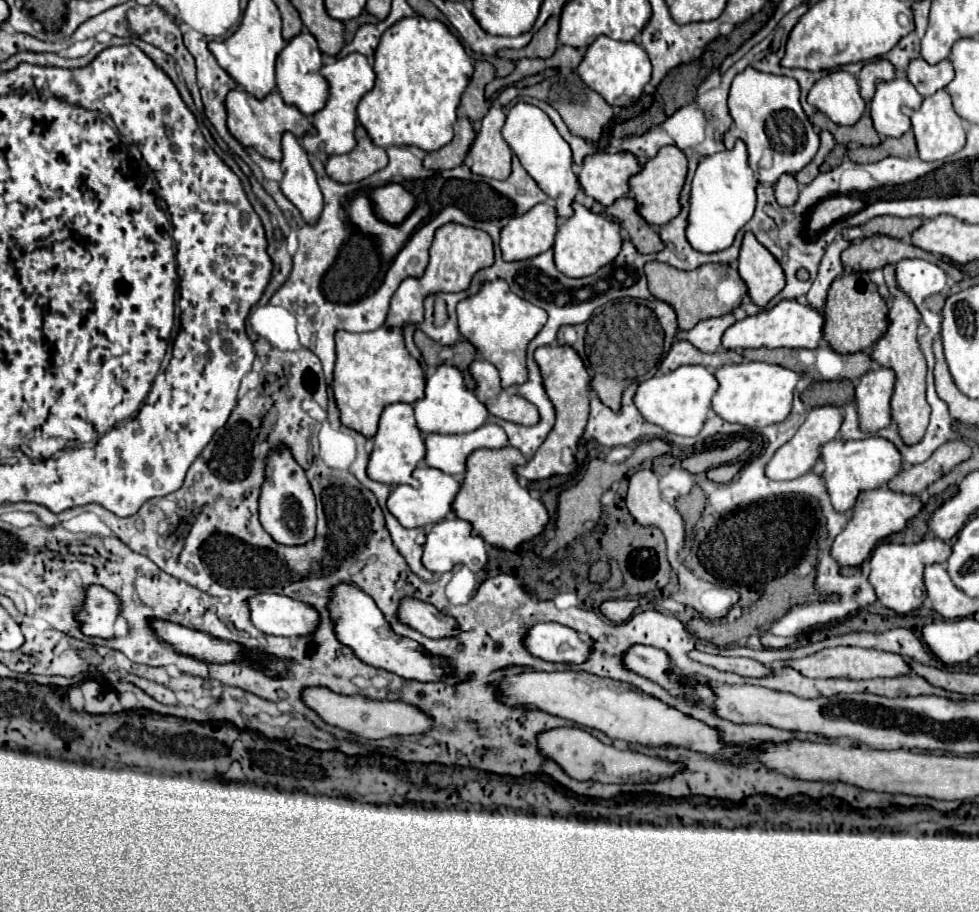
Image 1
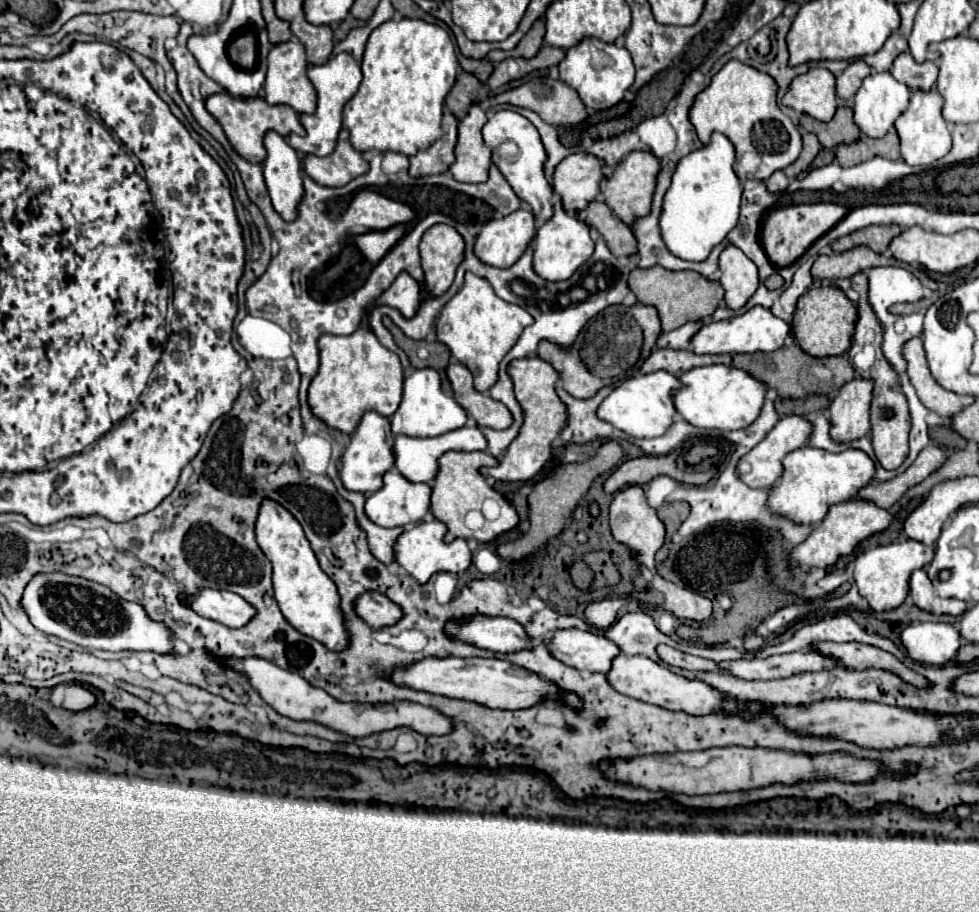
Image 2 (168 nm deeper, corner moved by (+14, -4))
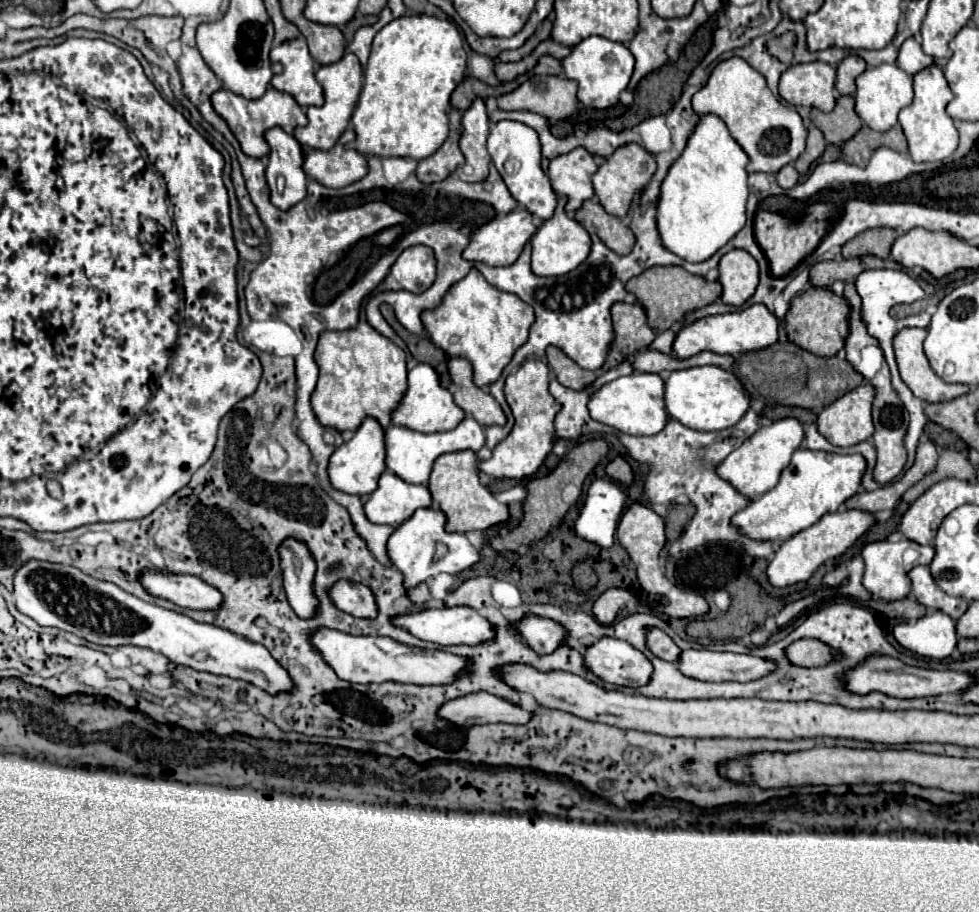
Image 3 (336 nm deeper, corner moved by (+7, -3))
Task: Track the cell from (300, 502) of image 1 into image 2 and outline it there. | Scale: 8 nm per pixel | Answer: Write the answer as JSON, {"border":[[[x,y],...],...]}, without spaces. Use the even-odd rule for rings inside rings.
{"border":[[[264,501],[256,521],[256,541],[274,567],[274,597],[284,619],[300,633],[324,643],[332,651],[348,647],[348,631],[338,607],[338,591],[334,581],[320,569],[318,559],[300,527],[300,523],[278,503]]]}

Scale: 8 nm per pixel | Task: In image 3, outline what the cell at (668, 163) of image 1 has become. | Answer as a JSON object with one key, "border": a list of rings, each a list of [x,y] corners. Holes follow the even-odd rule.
{"border":[[[627,144],[625,148],[617,148],[617,152],[613,152],[613,156],[609,156],[607,162],[599,166],[599,170],[593,174],[593,188],[603,208],[613,216],[623,218],[627,216],[635,194],[639,194],[649,184],[653,172],[655,172],[653,154],[645,152],[645,148],[637,144]]]}

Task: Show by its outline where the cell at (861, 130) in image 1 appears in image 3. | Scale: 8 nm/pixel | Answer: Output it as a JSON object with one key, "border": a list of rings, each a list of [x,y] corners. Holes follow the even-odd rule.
{"border":[[[839,96],[835,110],[827,114],[811,108],[811,122],[823,132],[825,140],[835,146],[843,146],[861,128],[861,120],[855,114],[853,96]]]}

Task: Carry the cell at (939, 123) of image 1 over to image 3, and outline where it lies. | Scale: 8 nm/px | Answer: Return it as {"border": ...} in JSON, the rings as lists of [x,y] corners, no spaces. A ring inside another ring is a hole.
{"border":[[[937,64],[917,72],[913,76],[913,88],[915,88],[913,102],[899,112],[899,124],[903,126],[903,132],[909,142],[909,154],[915,162],[943,160],[943,158],[951,156],[959,144],[957,128],[953,126],[953,120],[945,112],[947,104],[953,100],[953,92],[949,90],[943,70]]]}

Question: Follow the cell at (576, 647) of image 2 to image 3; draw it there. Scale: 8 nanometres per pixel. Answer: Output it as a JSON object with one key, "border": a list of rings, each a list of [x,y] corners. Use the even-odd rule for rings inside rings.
{"border":[[[527,616],[525,620],[521,620],[521,624],[517,624],[517,628],[523,634],[523,640],[529,644],[529,648],[533,648],[537,654],[551,654],[557,648],[569,644],[567,628],[555,620]]]}

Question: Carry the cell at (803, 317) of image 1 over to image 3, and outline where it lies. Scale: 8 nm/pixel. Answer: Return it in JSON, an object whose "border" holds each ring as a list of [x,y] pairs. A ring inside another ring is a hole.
{"border":[[[753,304],[739,312],[729,312],[721,316],[707,316],[703,320],[693,322],[691,326],[685,326],[677,332],[677,340],[673,344],[673,350],[679,358],[689,358],[697,352],[711,350],[717,354],[735,354],[735,352],[749,352],[749,350],[761,350],[779,340],[779,320],[773,312],[767,310],[765,304]]]}

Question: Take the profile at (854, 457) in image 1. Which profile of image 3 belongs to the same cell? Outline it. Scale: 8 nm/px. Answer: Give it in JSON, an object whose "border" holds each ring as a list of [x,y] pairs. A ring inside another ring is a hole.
{"border":[[[799,448],[793,452],[789,466],[781,472],[779,484],[773,490],[765,492],[761,498],[759,496],[753,498],[747,508],[743,508],[741,512],[733,516],[731,522],[735,526],[741,526],[743,534],[747,534],[753,540],[785,540],[787,536],[795,536],[797,532],[817,524],[817,520],[821,520],[825,512],[837,512],[845,504],[845,500],[853,496],[857,488],[861,486],[865,468],[867,468],[867,460],[861,454],[829,454],[829,452],[815,452],[815,450]]]}

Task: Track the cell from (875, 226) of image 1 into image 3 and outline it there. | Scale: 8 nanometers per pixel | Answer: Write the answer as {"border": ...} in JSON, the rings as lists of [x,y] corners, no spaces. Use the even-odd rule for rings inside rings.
{"border":[[[893,228],[865,230],[843,244],[843,258],[857,258],[857,256],[867,256],[867,254],[887,258],[897,236],[899,234]]]}

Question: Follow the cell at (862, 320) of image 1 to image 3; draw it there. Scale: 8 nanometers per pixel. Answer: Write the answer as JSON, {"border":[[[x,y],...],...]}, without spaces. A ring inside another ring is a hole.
{"border":[[[811,286],[791,302],[791,308],[785,316],[787,336],[791,342],[815,356],[835,356],[839,350],[843,350],[849,336],[849,316],[851,308],[843,296],[837,296],[829,288]]]}

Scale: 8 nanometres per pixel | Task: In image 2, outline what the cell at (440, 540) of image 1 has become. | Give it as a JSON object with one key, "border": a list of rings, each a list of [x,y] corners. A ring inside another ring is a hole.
{"border":[[[438,519],[416,523],[412,529],[406,529],[398,535],[398,541],[394,543],[394,559],[400,567],[406,569],[408,575],[412,575],[418,583],[426,583],[432,573],[438,571],[450,571],[450,573],[462,573],[468,569],[472,553],[466,545],[466,539],[454,539],[452,543],[444,543],[442,537],[446,535],[446,525]]]}

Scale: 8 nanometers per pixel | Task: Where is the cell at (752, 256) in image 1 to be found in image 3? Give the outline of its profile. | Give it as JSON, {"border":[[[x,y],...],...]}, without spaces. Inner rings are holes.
{"border":[[[729,250],[719,262],[719,282],[723,284],[723,304],[743,306],[759,284],[757,260],[745,250]]]}

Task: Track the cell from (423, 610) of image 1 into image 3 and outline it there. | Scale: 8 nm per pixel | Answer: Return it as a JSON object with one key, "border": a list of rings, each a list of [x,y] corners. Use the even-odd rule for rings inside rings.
{"border":[[[339,580],[331,590],[331,600],[333,604],[337,604],[339,610],[355,618],[373,620],[377,618],[377,612],[379,612],[375,594],[367,586],[353,584],[351,580]]]}

